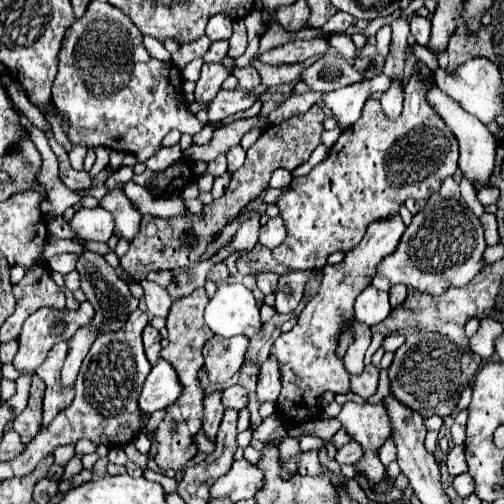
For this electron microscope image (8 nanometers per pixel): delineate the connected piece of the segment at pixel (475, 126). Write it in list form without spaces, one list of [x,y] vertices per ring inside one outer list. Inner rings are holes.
[[[432,85],[430,93],[428,93],[428,101],[430,105],[440,113],[440,117],[446,121],[446,125],[452,129],[452,133],[456,133],[456,139],[460,141],[460,173],[466,181],[470,181],[472,185],[488,185],[492,169],[494,169],[494,159],[496,159],[496,149],[498,149],[498,139],[488,131],[486,125],[482,125],[476,117],[472,117],[470,113],[464,113],[464,109],[460,109],[460,105],[456,105],[456,101],[448,99],[448,95],[440,93],[440,89],[436,89]]]

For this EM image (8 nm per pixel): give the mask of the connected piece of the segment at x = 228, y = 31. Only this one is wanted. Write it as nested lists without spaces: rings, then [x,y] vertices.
[[[214,15],[214,17],[208,21],[206,35],[208,35],[212,41],[230,39],[230,35],[232,35],[232,19],[226,17],[226,15]]]

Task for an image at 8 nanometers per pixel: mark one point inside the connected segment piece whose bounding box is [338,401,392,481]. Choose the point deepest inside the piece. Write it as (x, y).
(370, 425)

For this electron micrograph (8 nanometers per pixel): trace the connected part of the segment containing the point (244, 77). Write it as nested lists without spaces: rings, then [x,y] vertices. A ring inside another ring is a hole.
[[[236,67],[232,73],[238,77],[240,87],[246,89],[246,91],[256,89],[256,87],[260,85],[260,75],[258,75],[258,71],[256,71],[254,67],[244,67],[244,69],[238,69],[238,67]]]

